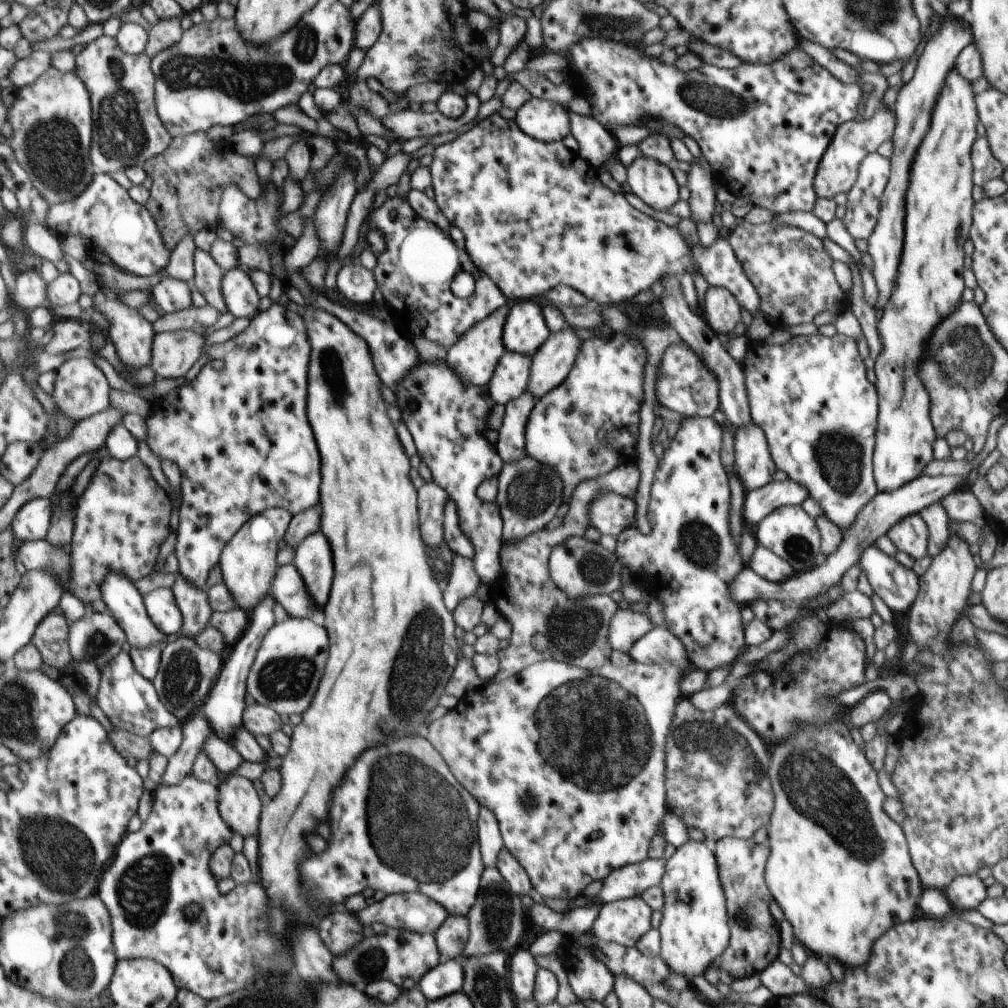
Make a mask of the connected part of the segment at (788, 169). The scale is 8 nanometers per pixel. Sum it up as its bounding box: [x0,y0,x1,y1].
[564,38,866,215]

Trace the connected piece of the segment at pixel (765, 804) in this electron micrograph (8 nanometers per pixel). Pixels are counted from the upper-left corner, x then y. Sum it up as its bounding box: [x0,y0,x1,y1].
[665,697,774,842]

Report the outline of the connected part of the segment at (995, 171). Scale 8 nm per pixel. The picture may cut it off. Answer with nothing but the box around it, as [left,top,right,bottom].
[971,136,1005,187]

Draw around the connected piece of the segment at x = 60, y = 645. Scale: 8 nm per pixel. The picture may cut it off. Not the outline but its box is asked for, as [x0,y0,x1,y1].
[31,612,72,672]

